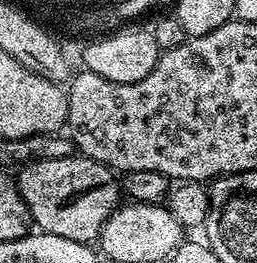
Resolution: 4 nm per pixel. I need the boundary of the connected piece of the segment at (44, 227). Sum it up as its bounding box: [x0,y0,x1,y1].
[19,155,122,243]

